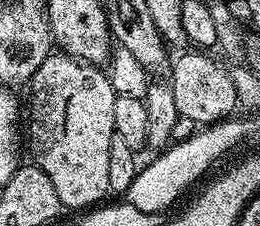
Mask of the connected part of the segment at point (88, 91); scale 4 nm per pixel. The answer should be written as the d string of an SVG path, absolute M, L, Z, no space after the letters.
M53 53L46 57L46 61L42 61L42 65L38 65L38 69L30 80L31 87L28 123L28 147L32 150L31 162L41 167L46 177L50 177L50 182L58 193L61 208L95 208L103 200L100 198L109 194L110 145L113 135L116 134L114 101L117 94L109 76L95 63L85 63L84 60L76 59L72 55Z

